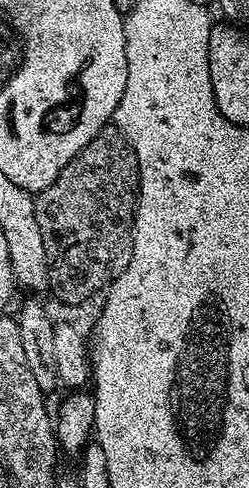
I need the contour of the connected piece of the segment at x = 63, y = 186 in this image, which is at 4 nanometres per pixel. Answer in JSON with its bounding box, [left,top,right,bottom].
[34,127,140,305]

